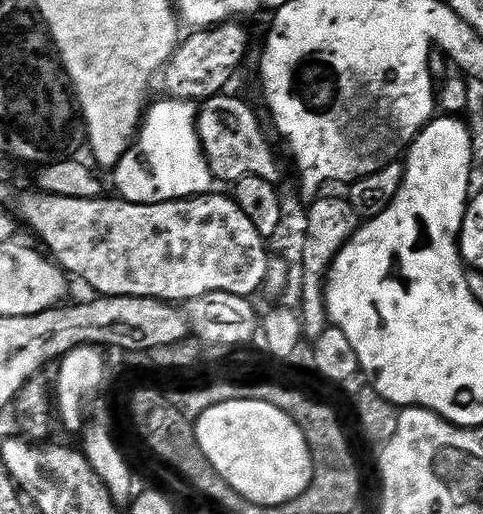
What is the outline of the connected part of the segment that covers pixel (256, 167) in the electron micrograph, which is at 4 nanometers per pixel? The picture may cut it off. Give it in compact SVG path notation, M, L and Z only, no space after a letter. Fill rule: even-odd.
M221 93L203 100L196 117L196 132L212 170L213 180L220 182L221 179L228 185L235 185L240 179L253 175L272 184L279 184L279 179L284 175L284 167L276 160L276 151L259 117L252 112L250 104L228 94Z

